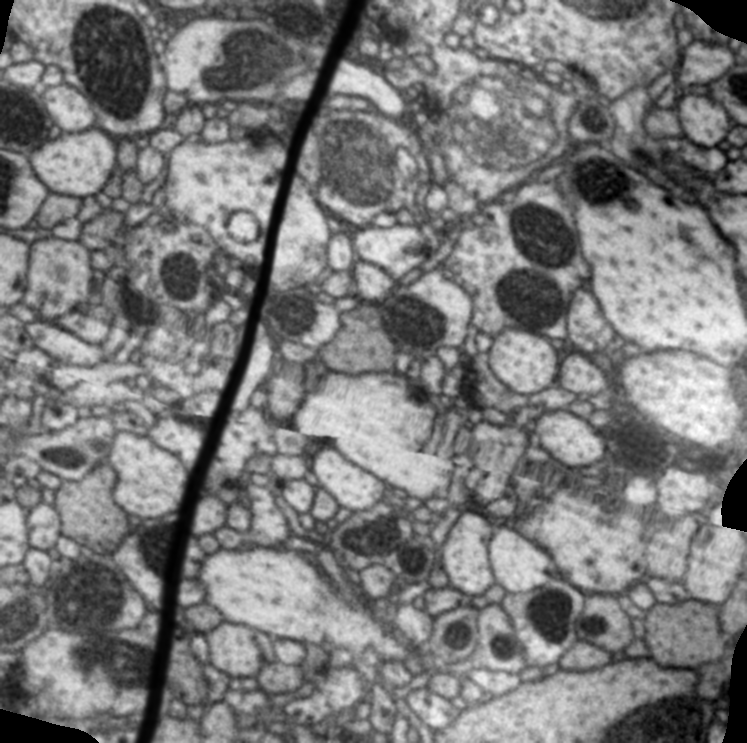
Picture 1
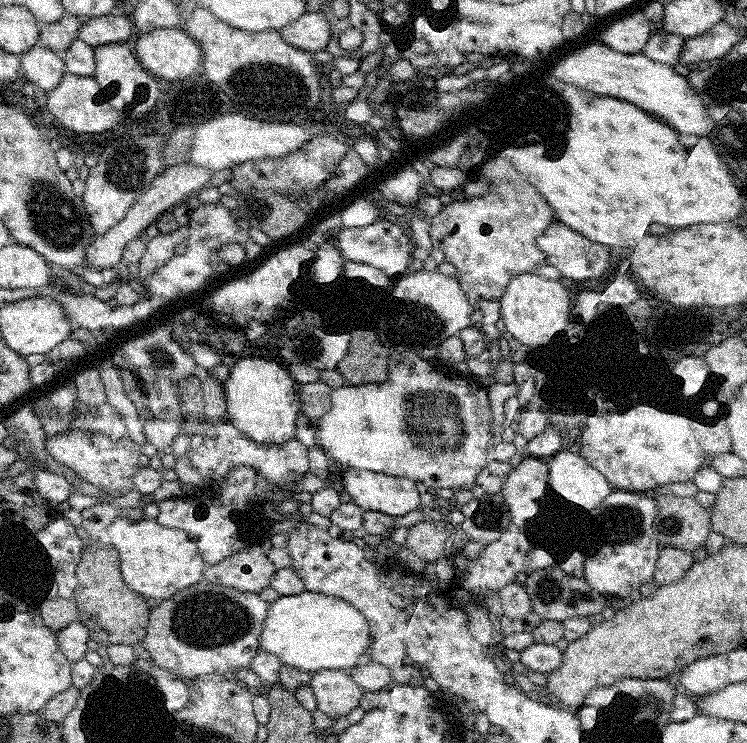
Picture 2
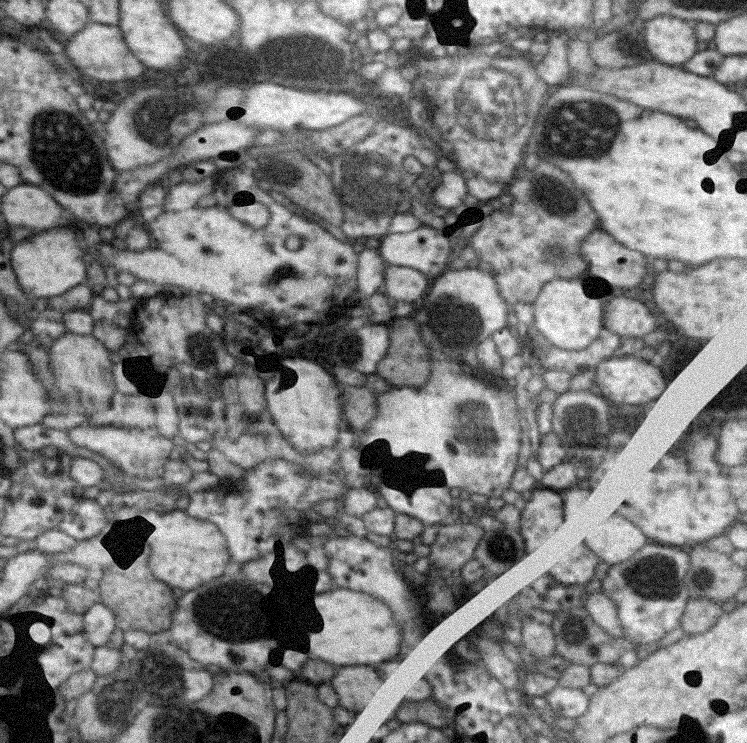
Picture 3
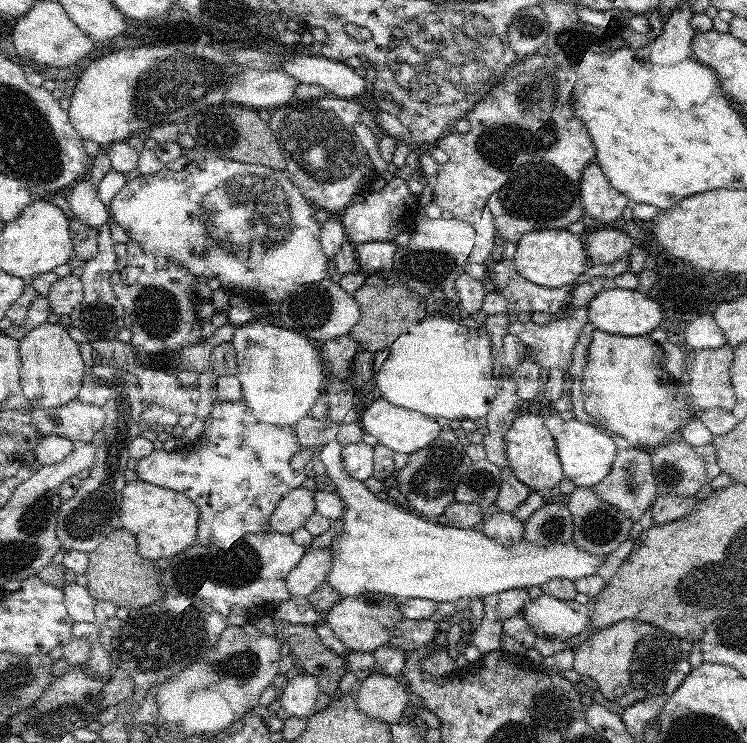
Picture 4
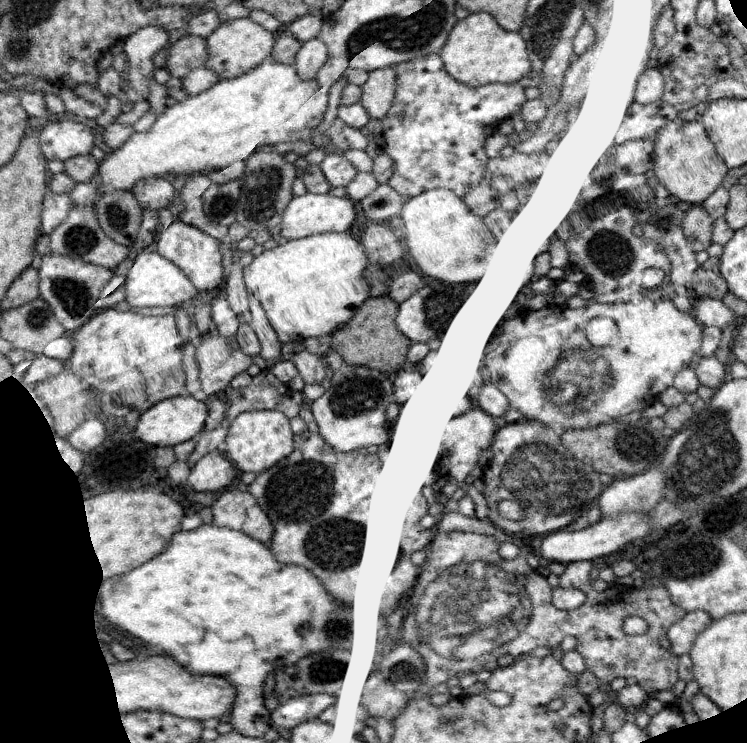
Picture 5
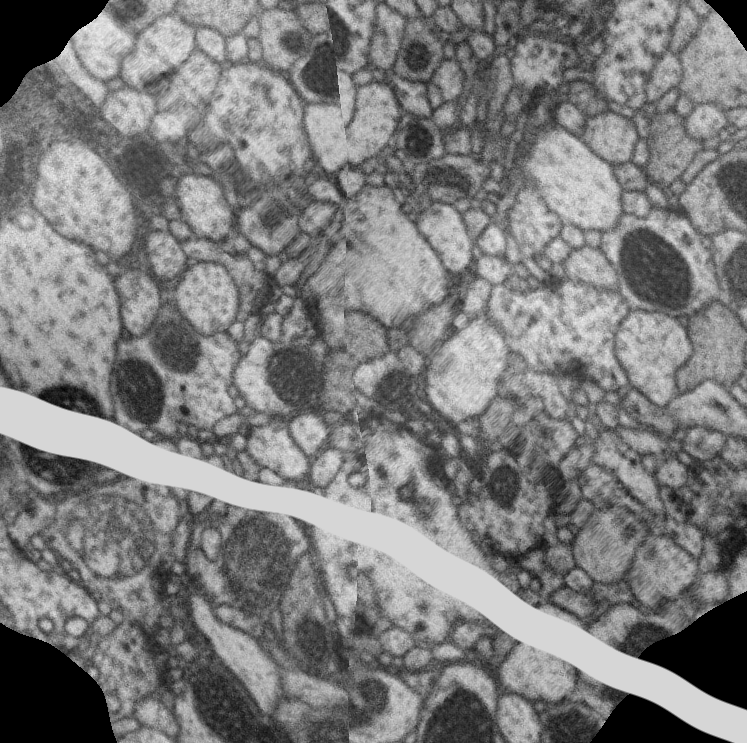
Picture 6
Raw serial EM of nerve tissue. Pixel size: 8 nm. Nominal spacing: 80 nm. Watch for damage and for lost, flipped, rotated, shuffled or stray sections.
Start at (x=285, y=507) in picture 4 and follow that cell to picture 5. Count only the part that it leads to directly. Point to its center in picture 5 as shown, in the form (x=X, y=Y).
(x=377, y=97)

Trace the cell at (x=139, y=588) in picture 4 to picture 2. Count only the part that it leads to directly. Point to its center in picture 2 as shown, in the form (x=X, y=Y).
(x=116, y=615)

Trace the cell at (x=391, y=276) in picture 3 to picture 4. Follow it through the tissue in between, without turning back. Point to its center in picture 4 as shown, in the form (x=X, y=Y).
(x=371, y=255)

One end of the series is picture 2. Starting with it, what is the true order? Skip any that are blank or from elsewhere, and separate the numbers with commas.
2, 3, 6, 1, 5, 4

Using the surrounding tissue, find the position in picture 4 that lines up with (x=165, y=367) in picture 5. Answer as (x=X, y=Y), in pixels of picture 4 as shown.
(x=605, y=367)

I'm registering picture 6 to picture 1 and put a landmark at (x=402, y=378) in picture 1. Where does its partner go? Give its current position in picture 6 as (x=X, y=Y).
(x=322, y=328)

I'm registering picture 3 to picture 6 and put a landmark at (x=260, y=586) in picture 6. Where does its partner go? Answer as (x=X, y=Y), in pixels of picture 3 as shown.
(x=352, y=170)

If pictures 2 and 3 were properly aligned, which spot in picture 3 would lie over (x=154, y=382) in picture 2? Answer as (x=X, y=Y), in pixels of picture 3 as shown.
(x=192, y=378)

